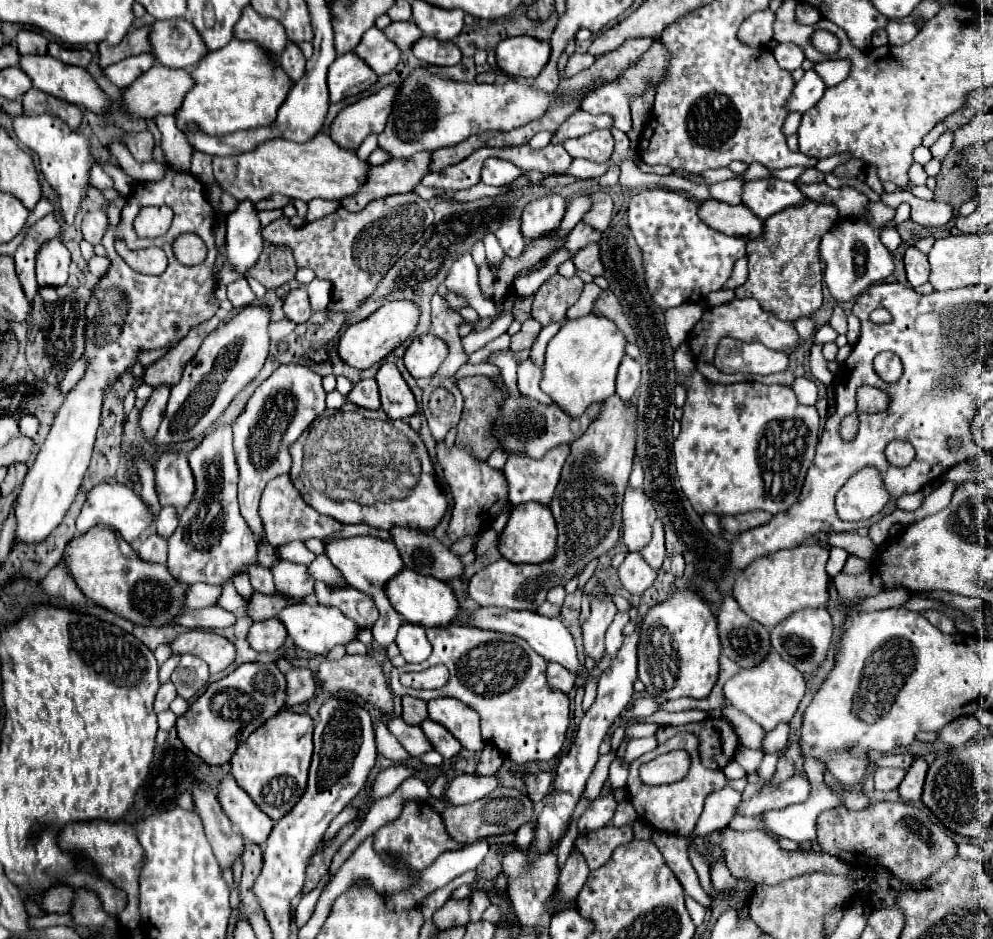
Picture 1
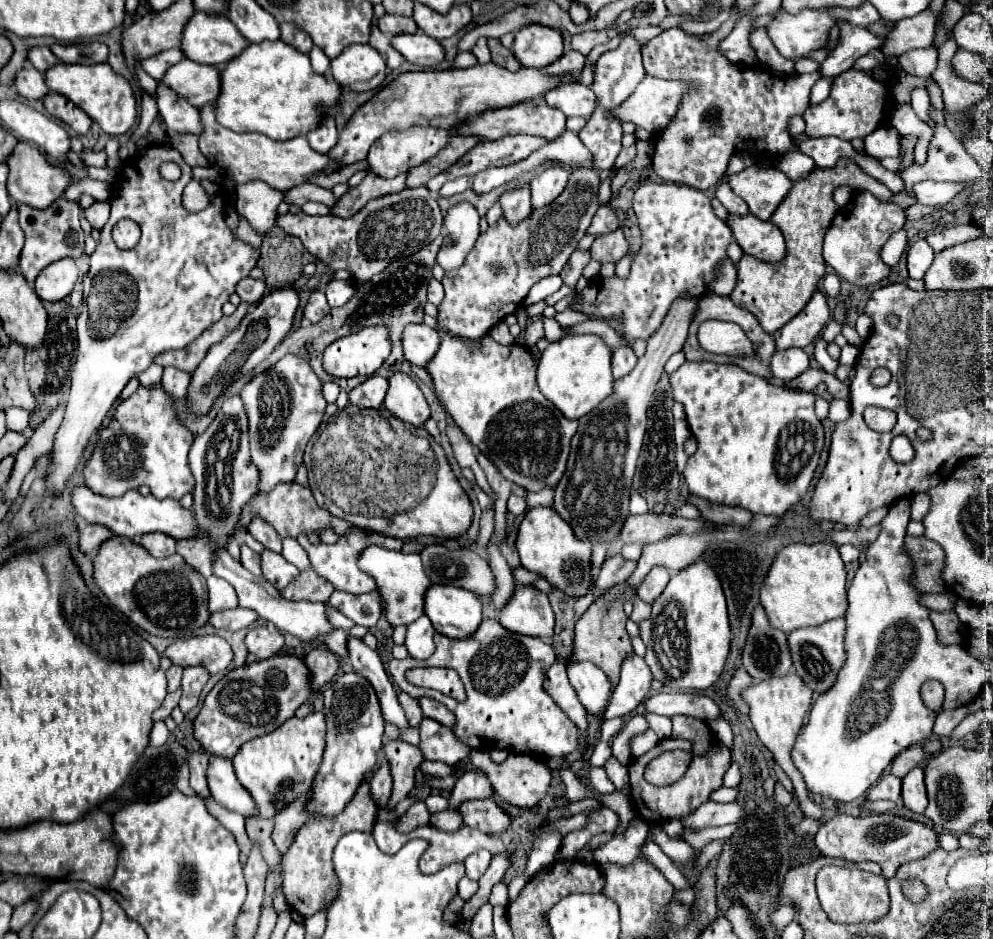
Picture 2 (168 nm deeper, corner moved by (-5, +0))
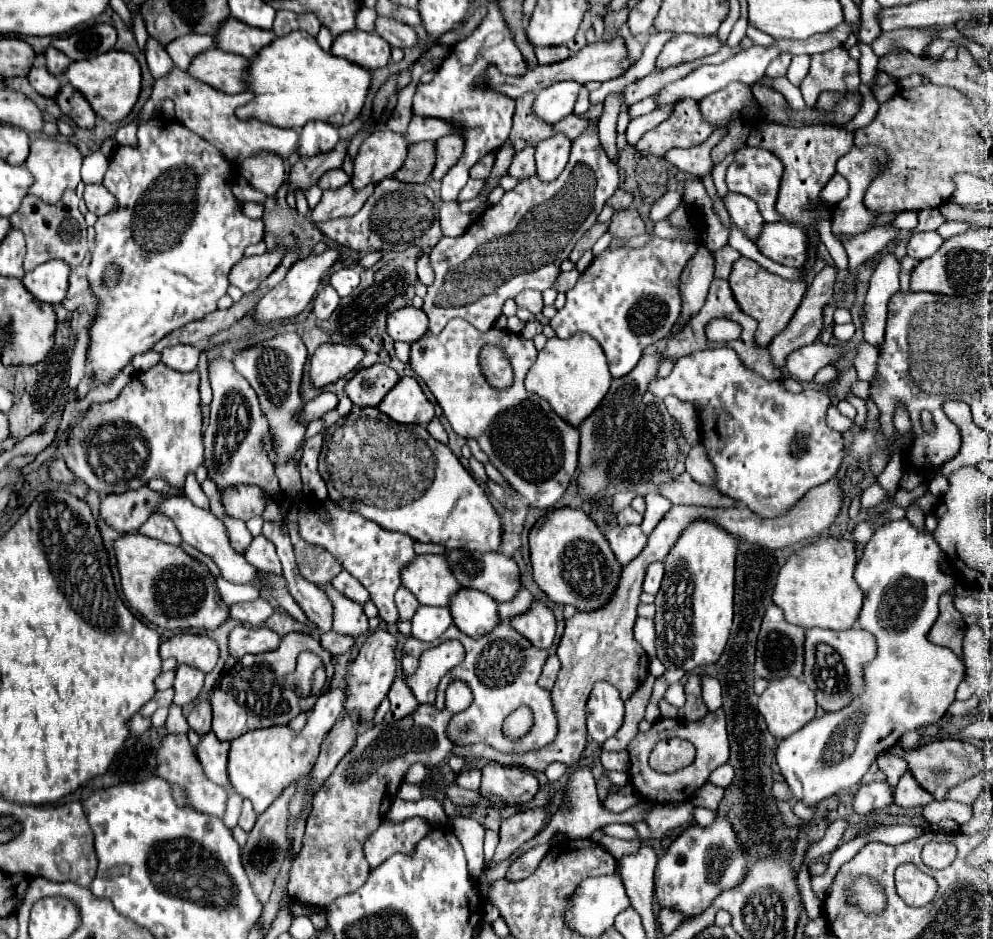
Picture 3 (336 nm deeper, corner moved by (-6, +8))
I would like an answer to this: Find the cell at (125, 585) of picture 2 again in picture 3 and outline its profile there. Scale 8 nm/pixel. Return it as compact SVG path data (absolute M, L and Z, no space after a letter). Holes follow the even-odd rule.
M125 533L115 539L113 547L123 595L147 621L163 629L217 629L229 617L229 607L217 593L215 577L181 547L155 541L141 533Z

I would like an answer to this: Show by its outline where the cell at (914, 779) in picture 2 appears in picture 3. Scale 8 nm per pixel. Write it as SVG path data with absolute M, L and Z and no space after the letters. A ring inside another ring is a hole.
M905 771L895 787L895 803L901 807L923 807L933 801L933 795L929 795L911 775L911 771Z

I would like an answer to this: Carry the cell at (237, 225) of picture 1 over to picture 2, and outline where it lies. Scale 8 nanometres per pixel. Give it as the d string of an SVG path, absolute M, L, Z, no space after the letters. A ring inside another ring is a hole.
M246 181L236 187L236 195L238 215L244 215L248 223L264 235L276 221L276 209L284 201L284 191L272 189L264 181Z

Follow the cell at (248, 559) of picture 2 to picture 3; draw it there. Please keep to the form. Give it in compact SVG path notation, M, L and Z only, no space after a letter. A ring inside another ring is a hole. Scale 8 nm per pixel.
M225 517L223 523L225 523L225 527L227 527L229 539L233 541L233 549L237 549L237 553L245 553L245 549L247 549L249 543L253 541L251 533L249 533L247 527L245 527L245 521L237 521L237 519L233 519L233 517Z

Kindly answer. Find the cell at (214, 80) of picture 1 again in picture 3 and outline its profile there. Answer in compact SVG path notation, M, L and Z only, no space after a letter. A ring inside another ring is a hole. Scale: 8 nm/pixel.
M289 33L275 37L265 45L247 67L243 83L253 93L253 99L237 107L237 117L243 121L259 119L279 129L301 129L307 121L319 119L333 127L353 121L365 103L371 73L359 65L349 65L341 57L325 53L309 33Z

